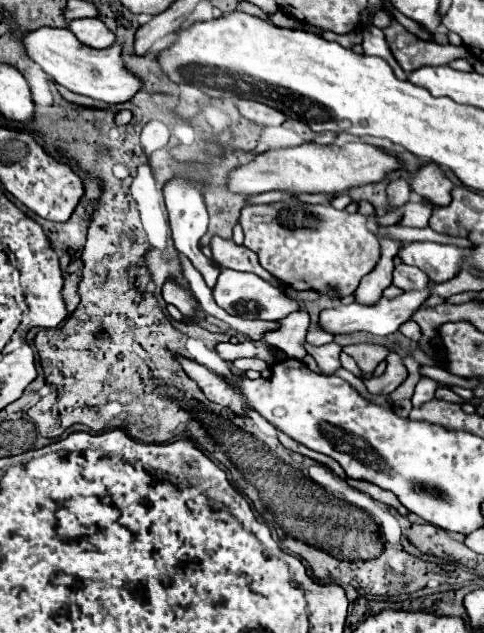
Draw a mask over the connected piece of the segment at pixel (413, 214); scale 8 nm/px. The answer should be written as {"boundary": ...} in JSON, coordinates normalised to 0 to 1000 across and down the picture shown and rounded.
{"boundary":[[[843,319],[835,325],[835,344],[831,344],[831,357],[860,357],[860,360],[880,360],[884,348],[888,348],[893,329],[884,329],[884,322],[876,319]]]}

